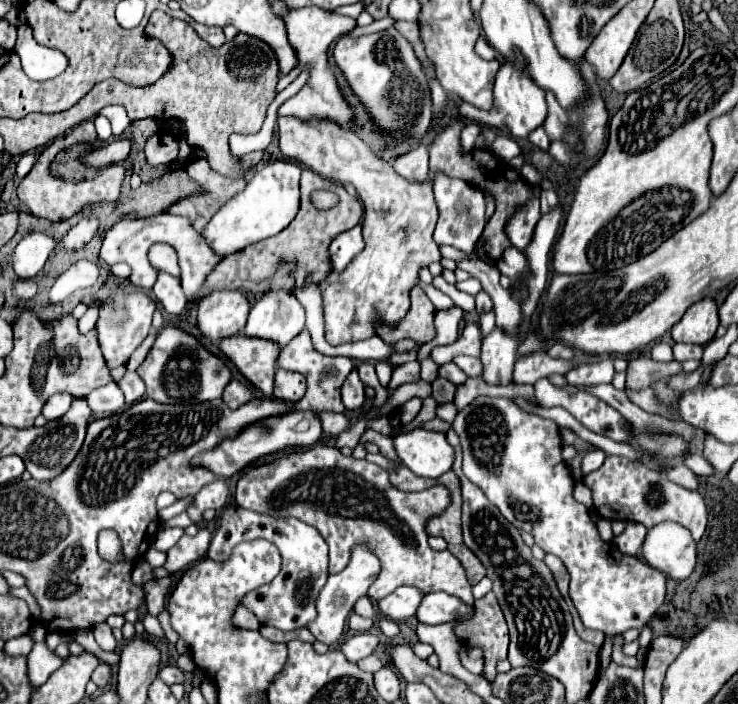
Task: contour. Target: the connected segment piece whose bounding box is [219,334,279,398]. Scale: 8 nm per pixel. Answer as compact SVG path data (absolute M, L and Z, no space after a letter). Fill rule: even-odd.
M231 336L219 342L221 354L225 354L235 368L267 398L273 394L273 376L275 376L275 360L279 354L277 344L269 344L267 340L245 340L245 336Z

